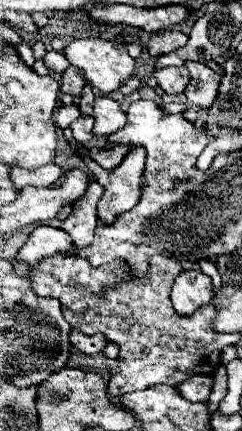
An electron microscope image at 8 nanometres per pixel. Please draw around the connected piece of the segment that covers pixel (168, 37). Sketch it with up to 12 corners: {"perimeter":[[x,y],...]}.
{"perimeter":[[175,29],[149,39],[149,55],[159,57],[183,47],[189,35]]}

